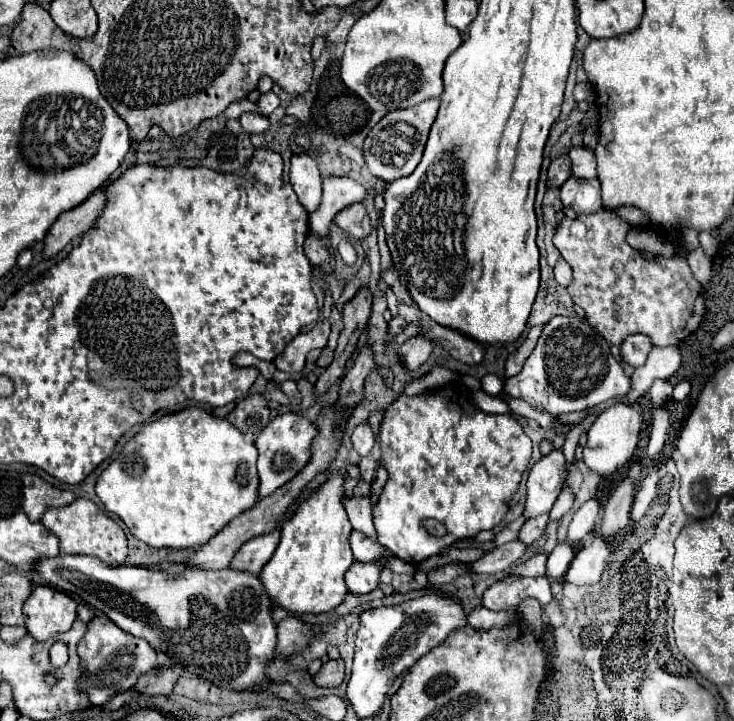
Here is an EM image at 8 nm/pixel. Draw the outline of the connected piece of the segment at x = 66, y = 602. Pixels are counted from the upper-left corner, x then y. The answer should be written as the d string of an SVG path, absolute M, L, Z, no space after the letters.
M36 586L24 602L28 634L36 640L48 640L56 632L68 632L76 620L76 602L50 586Z

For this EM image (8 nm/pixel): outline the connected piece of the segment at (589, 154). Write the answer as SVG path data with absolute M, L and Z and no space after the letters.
M584 146L570 148L568 156L572 162L572 174L576 178L596 178L596 156L592 150Z

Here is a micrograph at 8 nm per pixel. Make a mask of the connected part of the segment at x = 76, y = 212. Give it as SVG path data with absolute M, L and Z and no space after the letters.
M106 186L96 190L88 200L84 200L80 206L62 212L52 224L52 228L46 234L46 246L44 246L44 256L52 258L56 256L68 242L74 238L80 238L84 232L88 232L98 216L102 214L106 206Z

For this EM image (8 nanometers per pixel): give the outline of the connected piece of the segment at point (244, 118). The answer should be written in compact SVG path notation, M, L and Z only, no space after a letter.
M244 112L240 116L240 124L248 134L262 134L270 128L270 120L262 114L256 114L256 112Z

